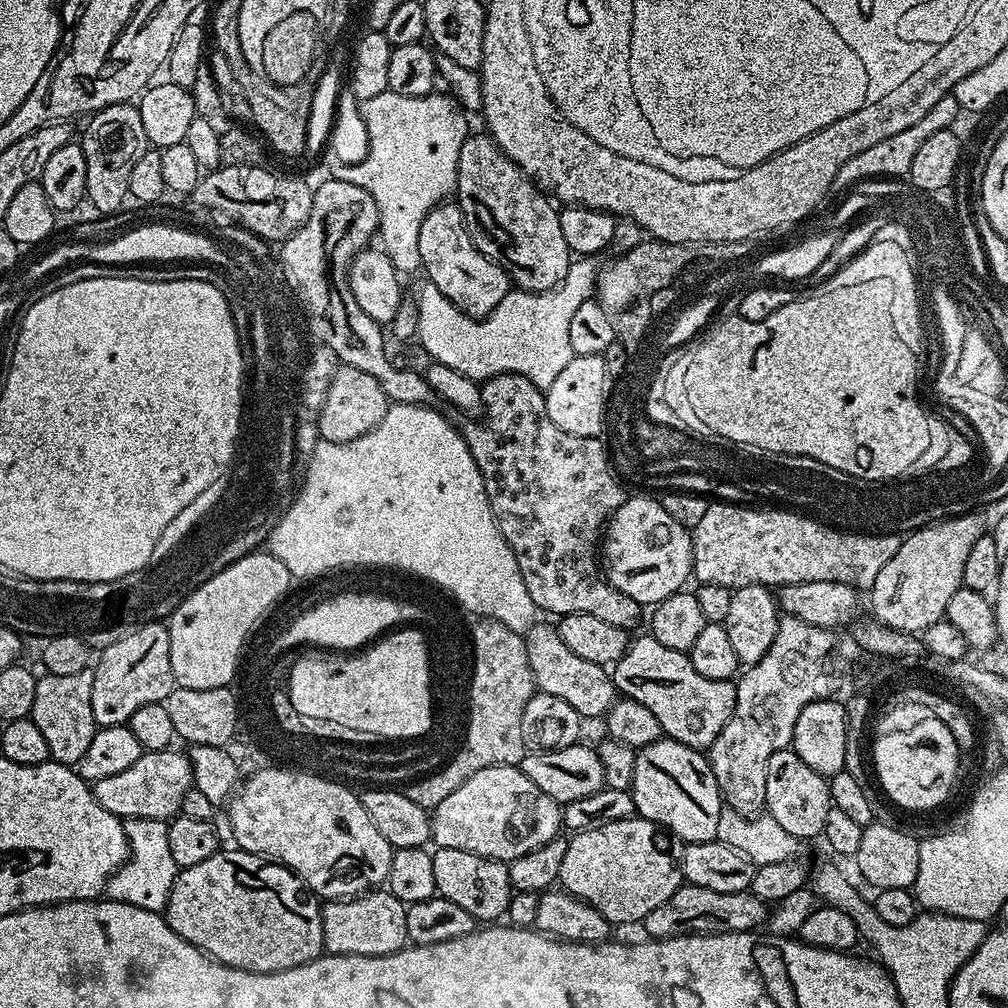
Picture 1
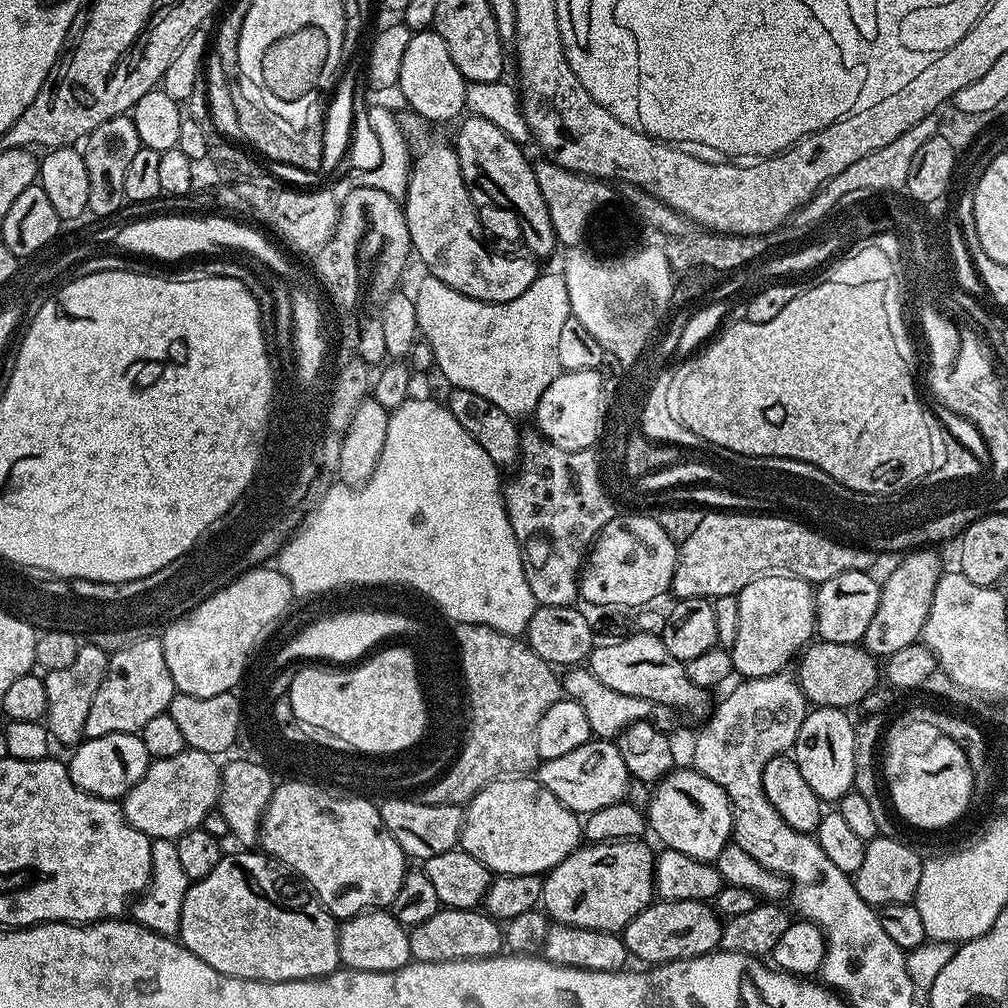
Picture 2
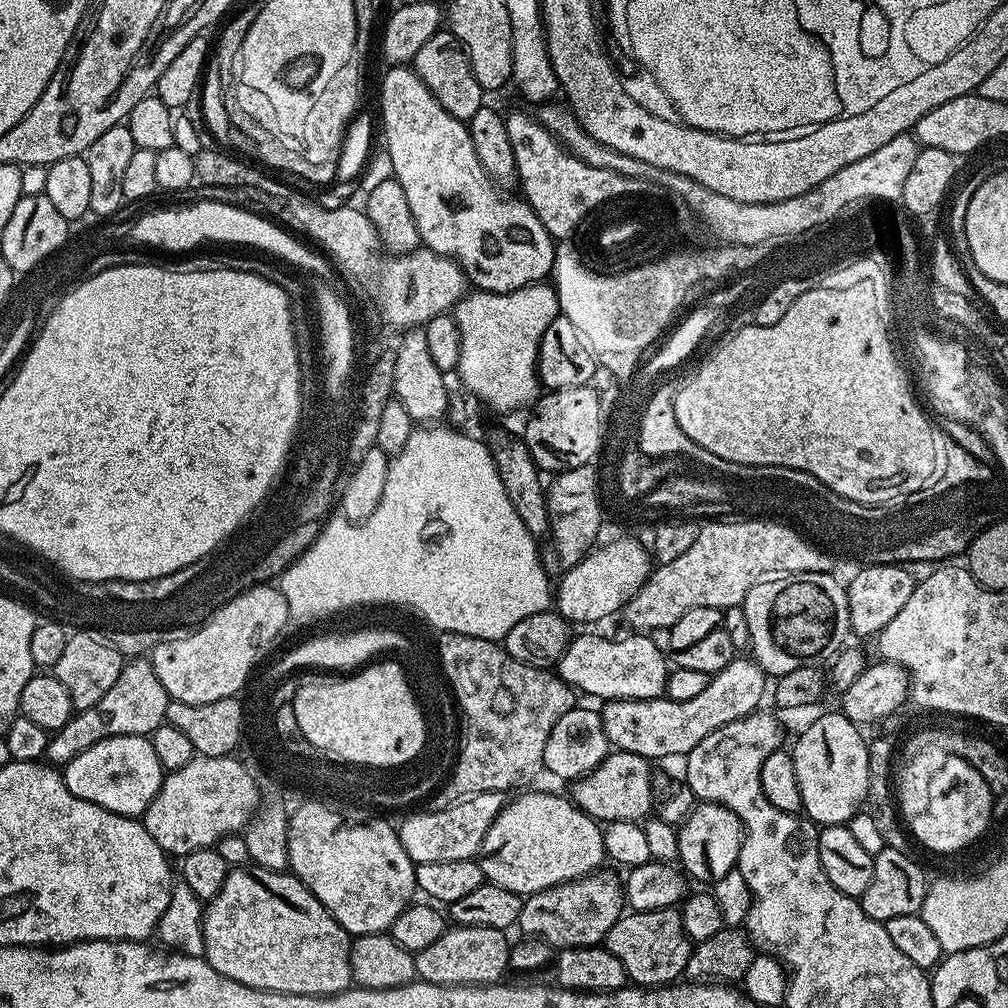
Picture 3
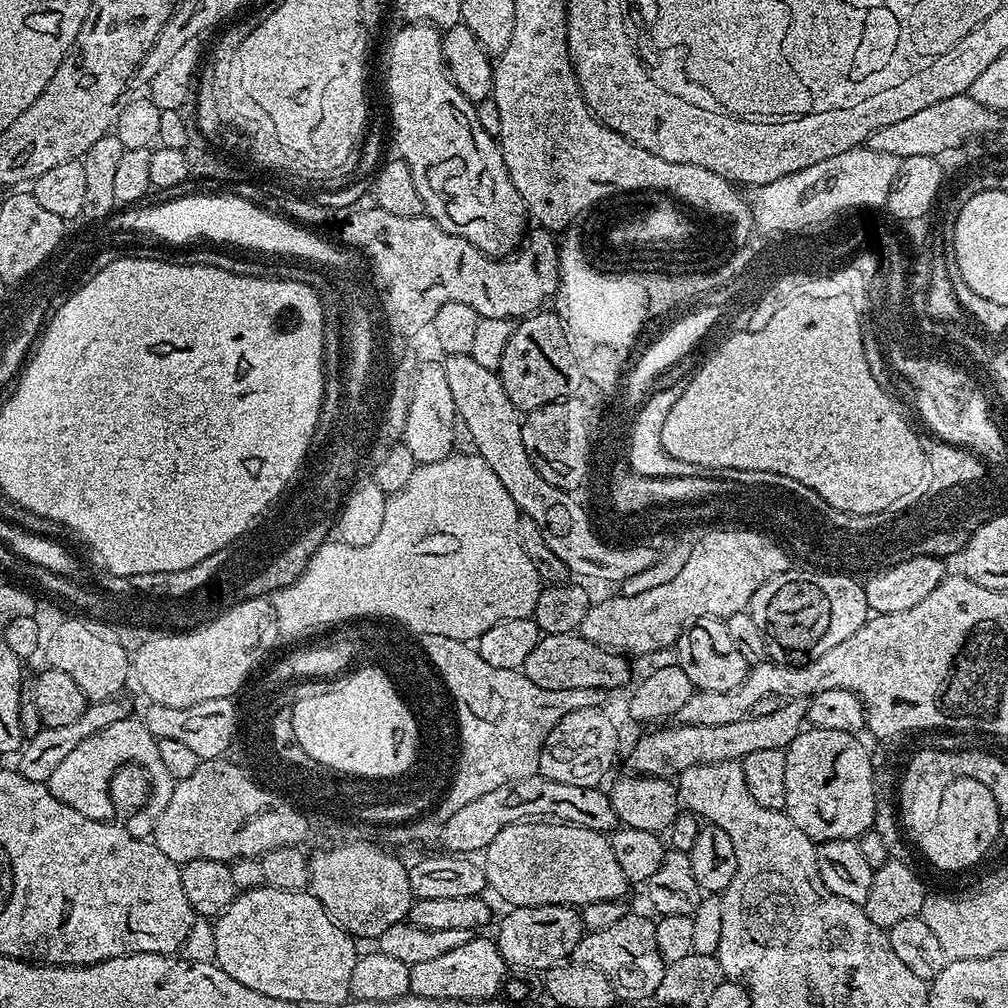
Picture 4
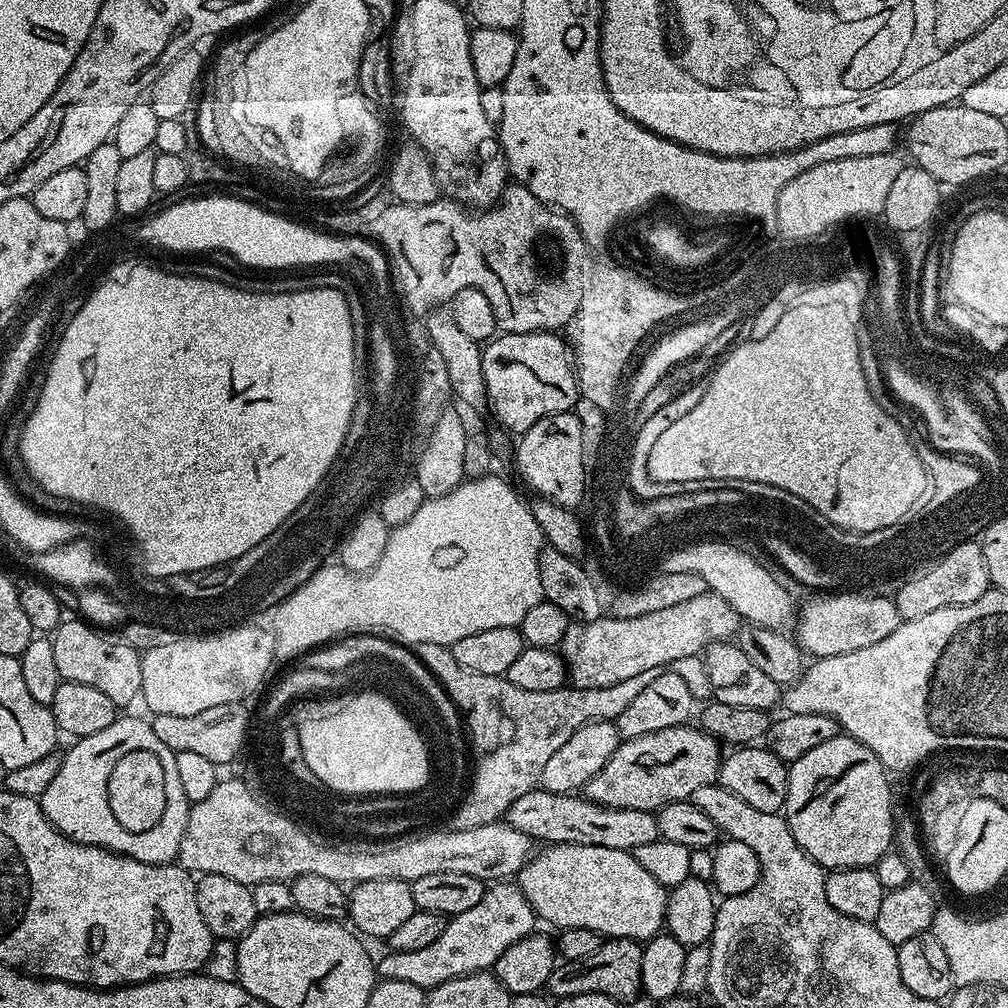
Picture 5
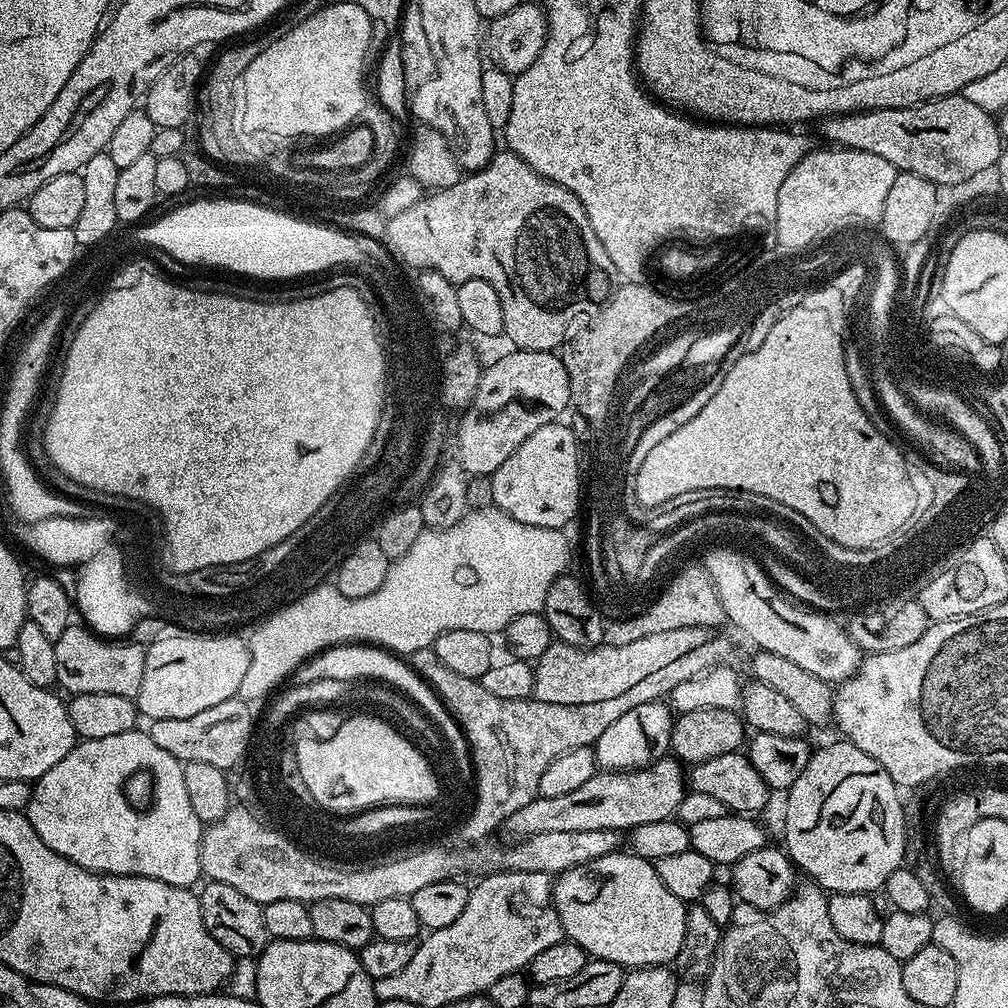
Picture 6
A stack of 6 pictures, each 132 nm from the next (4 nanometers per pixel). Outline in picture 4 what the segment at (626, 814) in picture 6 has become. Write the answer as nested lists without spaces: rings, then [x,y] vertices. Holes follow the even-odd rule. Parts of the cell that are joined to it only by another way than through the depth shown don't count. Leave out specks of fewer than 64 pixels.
[[[790,700],[784,702],[780,710],[774,714],[767,714],[760,717],[755,714],[748,717],[747,720],[730,722],[727,726],[698,726],[697,724],[680,724],[676,728],[668,728],[665,732],[652,732],[649,736],[644,736],[632,748],[632,768],[633,773],[641,776],[662,776],[665,778],[675,777],[694,766],[695,764],[713,764],[714,762],[726,762],[727,760],[743,761],[745,756],[755,754],[758,750],[785,750],[798,738],[798,734],[805,731],[808,724],[809,701]]]

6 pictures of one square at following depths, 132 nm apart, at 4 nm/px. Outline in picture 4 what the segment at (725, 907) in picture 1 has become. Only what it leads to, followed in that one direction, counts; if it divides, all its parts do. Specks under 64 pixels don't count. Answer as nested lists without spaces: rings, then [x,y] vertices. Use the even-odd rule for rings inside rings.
[[[625,914],[614,926],[597,932],[585,931],[583,938],[574,946],[571,963],[579,968],[602,970],[616,988],[617,997],[624,1000],[649,1000],[656,995],[664,981],[664,960],[658,948],[656,920],[648,916]]]

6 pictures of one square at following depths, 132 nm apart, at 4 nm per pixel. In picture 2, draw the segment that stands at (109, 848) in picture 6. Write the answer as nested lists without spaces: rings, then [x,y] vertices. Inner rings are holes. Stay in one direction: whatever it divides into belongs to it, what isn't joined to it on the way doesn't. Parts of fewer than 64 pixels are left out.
[[[134,732],[106,734],[102,738],[87,738],[71,749],[72,757],[67,757],[68,777],[84,792],[101,796],[107,800],[119,801],[146,774],[150,757],[146,746],[142,746],[139,735]]]

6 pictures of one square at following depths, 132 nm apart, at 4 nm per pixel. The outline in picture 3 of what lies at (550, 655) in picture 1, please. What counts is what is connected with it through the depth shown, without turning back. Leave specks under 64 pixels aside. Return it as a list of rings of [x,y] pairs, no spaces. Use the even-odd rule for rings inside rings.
[[[740,654],[733,658],[726,666],[722,666],[722,670],[711,673],[706,690],[702,690],[695,698],[686,698],[686,702],[678,702],[677,700],[669,700],[667,698],[657,698],[654,700],[610,700],[599,709],[599,714],[602,718],[602,726],[606,730],[608,743],[615,751],[638,754],[649,762],[657,762],[656,760],[662,759],[663,756],[680,756],[679,758],[684,758],[687,757],[690,750],[694,750],[694,746],[698,746],[698,742],[702,742],[702,738],[706,738],[706,734],[714,734],[714,730],[726,726],[730,722],[738,722],[738,718],[746,718],[752,712],[757,711],[761,707],[760,699],[764,696],[764,680],[766,681],[766,673],[761,670],[760,665],[747,655]]]

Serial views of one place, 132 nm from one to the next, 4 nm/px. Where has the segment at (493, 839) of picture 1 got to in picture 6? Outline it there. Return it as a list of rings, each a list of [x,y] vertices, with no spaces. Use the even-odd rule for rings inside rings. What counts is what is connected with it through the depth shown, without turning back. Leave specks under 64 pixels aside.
[[[617,850],[611,856],[594,858],[594,862],[586,862],[560,873],[555,877],[552,895],[558,918],[564,922],[565,937],[580,944],[593,960],[616,962],[625,970],[658,966],[661,963],[668,966],[675,961],[676,953],[682,950],[688,928],[684,916],[688,913],[689,905],[666,890],[662,878],[658,878],[653,861],[634,856],[631,851]]]

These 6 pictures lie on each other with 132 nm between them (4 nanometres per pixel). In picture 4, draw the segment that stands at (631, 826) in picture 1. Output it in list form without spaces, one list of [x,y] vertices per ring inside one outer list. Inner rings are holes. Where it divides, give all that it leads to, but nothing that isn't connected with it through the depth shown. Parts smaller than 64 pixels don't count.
[[[525,904],[507,910],[509,912],[501,918],[494,939],[509,969],[520,974],[547,974],[551,968],[561,967],[586,931],[583,915],[570,904]]]

